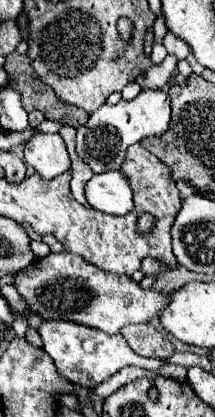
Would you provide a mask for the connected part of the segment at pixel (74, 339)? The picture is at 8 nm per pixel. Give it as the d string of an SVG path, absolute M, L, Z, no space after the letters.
M61 319L43 321L37 331L43 339L43 349L55 361L57 373L61 377L69 379L71 383L79 383L81 387L87 387L87 389L95 389L99 383L109 379L111 375L115 375L125 365L135 365L135 367L141 367L147 371L157 371L163 365L167 365L165 359L161 361L161 359L135 355L135 351L131 351L131 347L127 345L127 341L121 335L107 335L99 329L79 325L73 321L61 321Z

